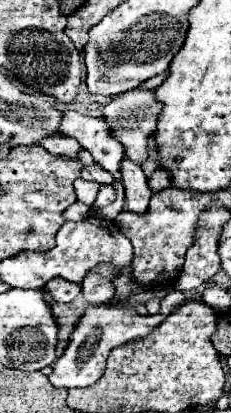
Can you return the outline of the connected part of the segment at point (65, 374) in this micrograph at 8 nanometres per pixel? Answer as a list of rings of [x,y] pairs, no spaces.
[[[102,304],[102,306],[90,306],[84,316],[80,318],[76,330],[70,336],[70,344],[66,352],[54,362],[54,372],[48,376],[54,388],[82,388],[82,386],[92,386],[106,368],[106,358],[112,348],[128,344],[130,340],[144,338],[148,336],[154,328],[160,324],[154,322],[138,322],[138,314],[134,310],[128,310],[120,304]]]

